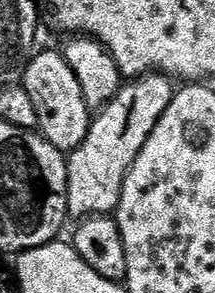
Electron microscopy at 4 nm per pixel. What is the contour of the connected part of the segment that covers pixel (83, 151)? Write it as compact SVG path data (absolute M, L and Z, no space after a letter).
M149 73L125 82L118 94L105 107L100 108L92 120L82 145L78 145L78 149L67 156L68 213L73 220L83 221L93 215L111 216L115 212L122 197L122 185L126 181L126 173L134 165L138 153L142 153L142 145L146 145L150 133L154 133L154 125L158 125L162 113L166 113L173 94L174 83L169 76Z

